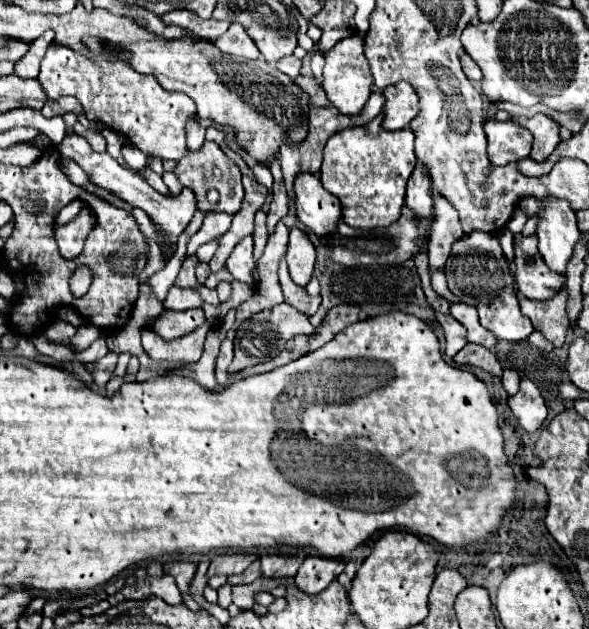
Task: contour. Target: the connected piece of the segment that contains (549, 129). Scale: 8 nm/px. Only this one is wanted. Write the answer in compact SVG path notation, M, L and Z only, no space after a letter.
M536 114L532 118L518 116L514 120L520 126L528 128L532 132L532 136L534 136L534 146L532 146L530 158L534 158L538 162L546 160L554 152L554 148L558 146L558 142L560 142L560 136L558 136L560 126L550 116L544 116L544 114Z

